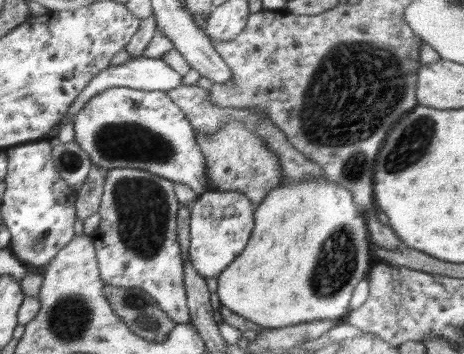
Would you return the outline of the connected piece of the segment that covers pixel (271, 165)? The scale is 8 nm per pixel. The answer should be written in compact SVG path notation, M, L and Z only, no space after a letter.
M227 119L213 135L196 133L199 150L205 158L205 174L207 174L207 191L237 191L247 196L253 206L259 206L263 198L274 190L287 184L283 180L279 155L271 151L265 141L253 133L251 129Z

